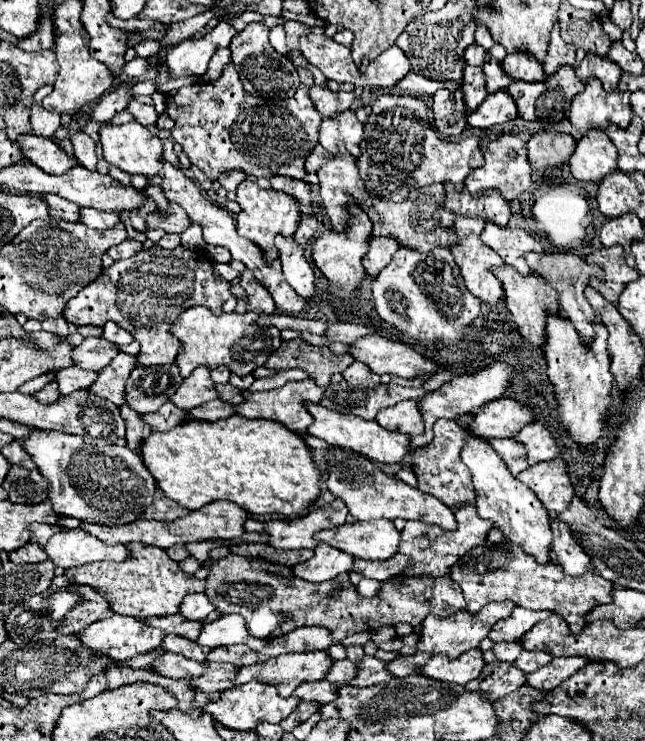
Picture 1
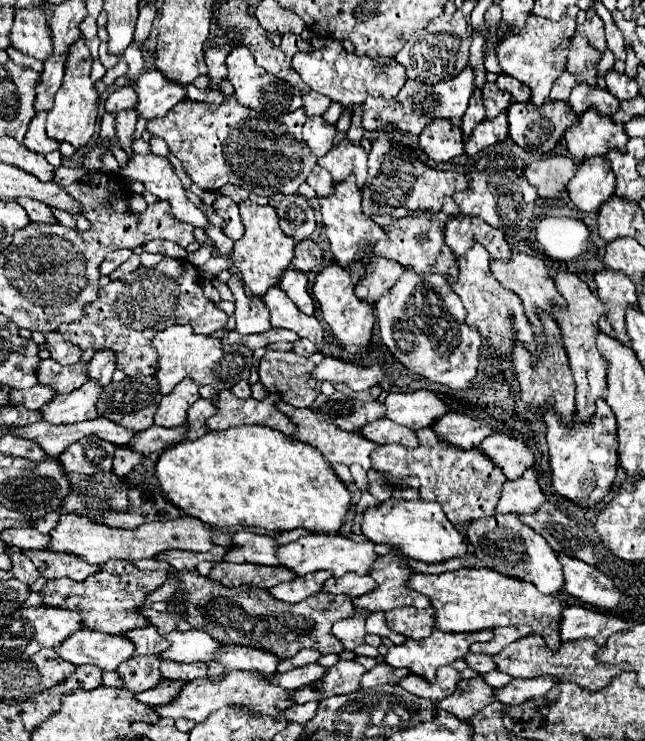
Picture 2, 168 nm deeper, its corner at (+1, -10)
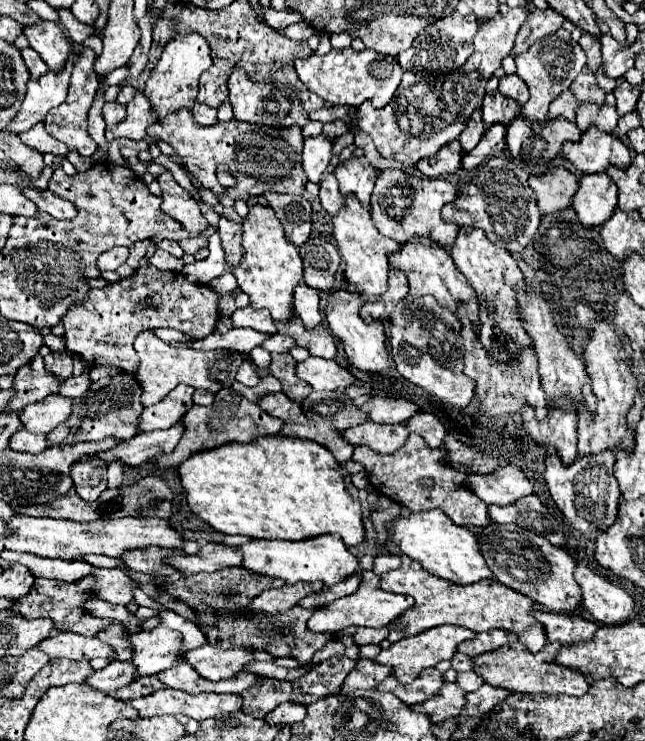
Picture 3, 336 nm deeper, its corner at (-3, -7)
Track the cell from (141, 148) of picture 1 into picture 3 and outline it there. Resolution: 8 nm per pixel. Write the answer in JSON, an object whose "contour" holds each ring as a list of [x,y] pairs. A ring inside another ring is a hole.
{"contour":[[[165,169],[159,177],[157,177],[161,189],[163,189],[163,203],[161,209],[173,217],[175,221],[179,221],[187,231],[191,231],[193,235],[199,235],[201,231],[207,229],[207,219],[203,217],[197,201],[173,179],[173,173],[169,169]]]}

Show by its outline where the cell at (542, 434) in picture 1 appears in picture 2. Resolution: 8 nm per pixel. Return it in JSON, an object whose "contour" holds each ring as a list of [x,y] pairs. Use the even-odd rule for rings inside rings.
{"contour":[[[505,432],[483,438],[477,446],[505,476],[507,480],[519,478],[529,466],[533,466],[533,454],[523,440],[511,438]]]}

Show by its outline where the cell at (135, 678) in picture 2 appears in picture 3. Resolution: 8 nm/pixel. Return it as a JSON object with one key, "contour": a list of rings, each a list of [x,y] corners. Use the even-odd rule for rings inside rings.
{"contour":[[[113,661],[109,663],[105,669],[93,673],[93,677],[89,677],[87,685],[111,693],[115,689],[121,689],[125,685],[129,685],[129,681],[135,681],[137,673],[133,669],[131,661]]]}

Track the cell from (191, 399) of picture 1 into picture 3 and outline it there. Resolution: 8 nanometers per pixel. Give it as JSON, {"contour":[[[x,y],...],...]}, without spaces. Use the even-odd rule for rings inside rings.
{"contour":[[[177,385],[163,401],[145,407],[143,415],[141,415],[141,423],[139,423],[139,431],[155,431],[155,429],[169,429],[175,423],[179,423],[179,419],[183,417],[183,413],[187,413],[193,407],[193,387],[189,385]]]}

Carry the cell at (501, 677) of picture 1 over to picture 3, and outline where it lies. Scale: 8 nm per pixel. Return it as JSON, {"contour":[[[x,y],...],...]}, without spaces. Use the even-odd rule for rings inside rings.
{"contour":[[[445,683],[439,691],[439,695],[435,695],[429,701],[423,701],[419,705],[413,705],[413,709],[417,713],[427,713],[431,715],[431,719],[435,723],[441,723],[445,719],[453,719],[461,713],[461,709],[465,709],[465,691],[457,685],[457,683]]]}

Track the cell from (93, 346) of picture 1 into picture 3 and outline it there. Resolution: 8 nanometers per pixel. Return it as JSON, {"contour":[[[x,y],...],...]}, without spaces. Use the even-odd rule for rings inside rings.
{"contour":[[[37,355],[29,365],[17,371],[17,377],[13,379],[13,389],[17,391],[17,395],[9,403],[7,411],[21,411],[29,403],[43,401],[45,397],[59,393],[61,385],[63,381],[57,375],[49,373],[45,369],[45,359]]]}

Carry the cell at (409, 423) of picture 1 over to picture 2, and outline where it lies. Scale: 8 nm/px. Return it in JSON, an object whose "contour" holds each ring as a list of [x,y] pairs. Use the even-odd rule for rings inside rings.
{"contour":[[[381,418],[373,424],[367,424],[365,428],[359,430],[363,438],[375,442],[375,444],[401,444],[405,448],[415,448],[417,446],[417,436],[409,428],[401,428],[399,424],[393,424],[387,418]]]}

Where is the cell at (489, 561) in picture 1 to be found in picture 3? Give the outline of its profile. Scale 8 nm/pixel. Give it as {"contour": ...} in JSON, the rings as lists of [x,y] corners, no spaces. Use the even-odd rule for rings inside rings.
{"contour":[[[401,555],[401,567],[381,575],[381,587],[393,593],[407,593],[415,597],[415,605],[407,609],[397,627],[389,631],[391,643],[399,641],[407,635],[417,635],[437,625],[459,625],[471,631],[491,631],[491,629],[505,629],[519,635],[519,641],[527,645],[529,651],[537,653],[547,645],[545,631],[541,631],[541,623],[533,617],[533,601],[523,593],[517,593],[499,581],[479,581],[473,585],[453,585],[453,581],[443,581],[441,577],[425,571],[417,561],[411,557]]]}

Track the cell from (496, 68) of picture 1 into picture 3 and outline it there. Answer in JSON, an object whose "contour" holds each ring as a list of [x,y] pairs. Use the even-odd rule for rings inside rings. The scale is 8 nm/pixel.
{"contour":[[[493,91],[493,93],[487,93],[485,99],[483,99],[483,123],[485,125],[493,125],[493,123],[503,123],[503,125],[509,125],[517,113],[519,113],[519,105],[517,101],[513,101],[511,97],[505,97],[501,95],[499,91]]]}

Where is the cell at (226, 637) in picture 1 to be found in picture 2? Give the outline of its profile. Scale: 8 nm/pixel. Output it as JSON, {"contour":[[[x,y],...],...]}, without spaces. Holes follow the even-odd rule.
{"contour":[[[173,630],[163,638],[169,642],[169,648],[157,654],[161,662],[163,660],[173,660],[179,664],[209,662],[213,660],[213,656],[217,656],[221,648],[221,642],[213,640],[207,632],[201,630],[187,630],[187,632]]]}

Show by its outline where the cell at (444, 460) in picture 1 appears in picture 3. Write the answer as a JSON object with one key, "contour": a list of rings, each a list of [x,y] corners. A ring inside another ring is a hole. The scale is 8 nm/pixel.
{"contour":[[[411,433],[407,443],[397,453],[381,455],[381,453],[373,453],[373,449],[355,449],[353,461],[359,461],[365,465],[369,483],[379,493],[391,497],[397,503],[407,505],[413,513],[439,507],[457,525],[485,527],[491,523],[487,505],[475,493],[469,493],[469,489],[465,489],[465,485],[461,485],[461,481],[465,481],[465,477],[471,477],[471,473],[453,469],[453,465],[447,463],[445,449],[431,449],[429,445],[425,445],[425,441],[421,441],[421,437],[417,433]],[[423,477],[431,477],[435,485],[431,489],[427,489],[425,485],[421,485]]]}

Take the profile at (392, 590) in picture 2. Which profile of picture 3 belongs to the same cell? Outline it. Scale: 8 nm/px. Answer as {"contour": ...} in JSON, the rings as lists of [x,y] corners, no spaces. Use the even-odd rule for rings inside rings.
{"contour":[[[363,571],[361,577],[361,585],[355,593],[351,593],[349,597],[337,599],[329,605],[325,605],[325,609],[319,609],[313,613],[313,617],[309,619],[309,629],[315,633],[337,633],[339,629],[345,629],[349,625],[357,625],[357,627],[385,627],[389,621],[393,621],[395,617],[399,617],[401,613],[405,613],[405,609],[409,609],[409,605],[413,605],[413,597],[405,597],[405,595],[395,595],[389,593],[385,589],[381,589],[381,577],[375,571]]]}

